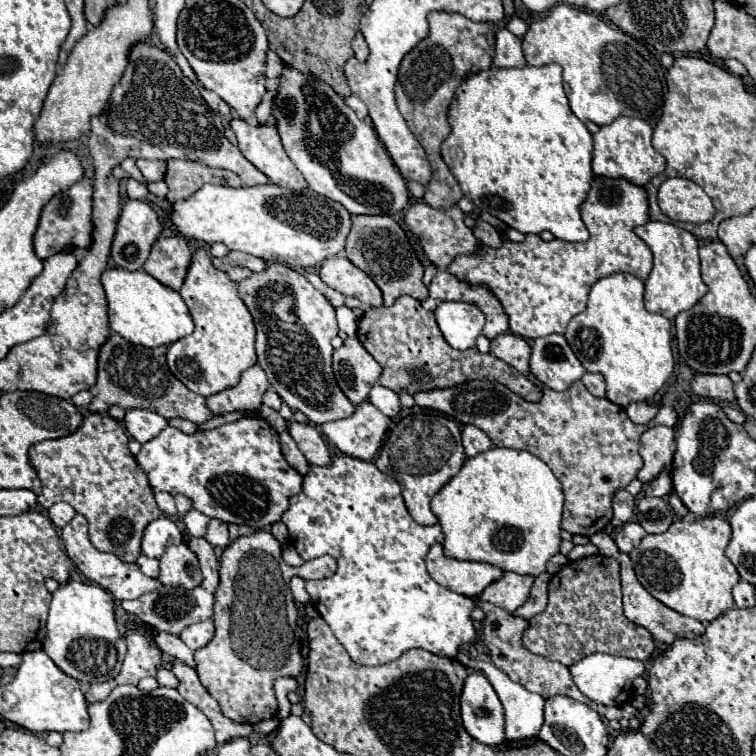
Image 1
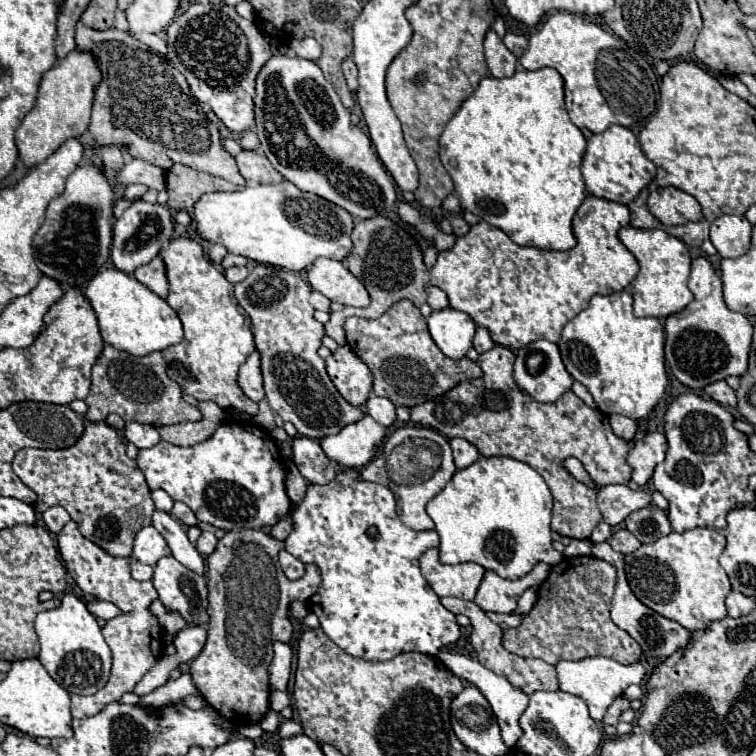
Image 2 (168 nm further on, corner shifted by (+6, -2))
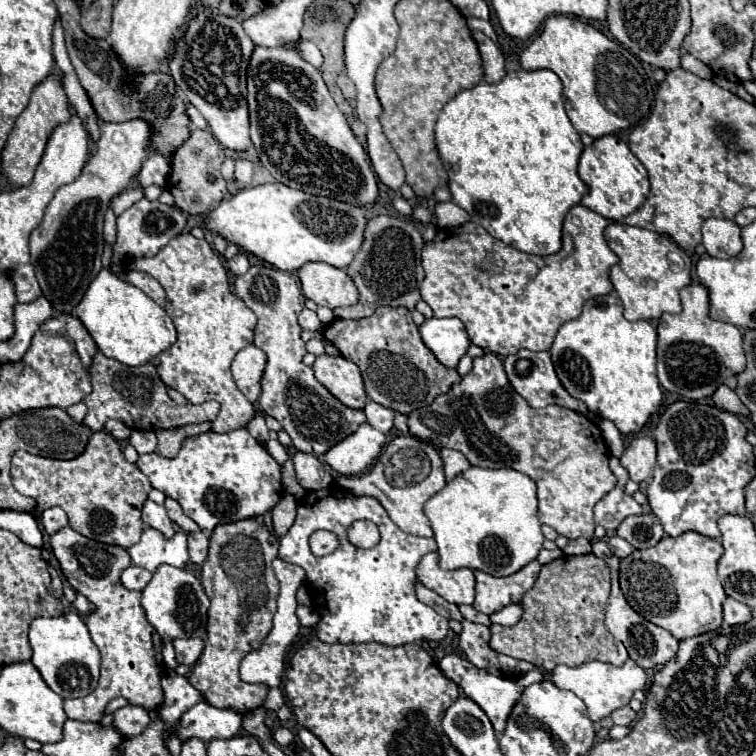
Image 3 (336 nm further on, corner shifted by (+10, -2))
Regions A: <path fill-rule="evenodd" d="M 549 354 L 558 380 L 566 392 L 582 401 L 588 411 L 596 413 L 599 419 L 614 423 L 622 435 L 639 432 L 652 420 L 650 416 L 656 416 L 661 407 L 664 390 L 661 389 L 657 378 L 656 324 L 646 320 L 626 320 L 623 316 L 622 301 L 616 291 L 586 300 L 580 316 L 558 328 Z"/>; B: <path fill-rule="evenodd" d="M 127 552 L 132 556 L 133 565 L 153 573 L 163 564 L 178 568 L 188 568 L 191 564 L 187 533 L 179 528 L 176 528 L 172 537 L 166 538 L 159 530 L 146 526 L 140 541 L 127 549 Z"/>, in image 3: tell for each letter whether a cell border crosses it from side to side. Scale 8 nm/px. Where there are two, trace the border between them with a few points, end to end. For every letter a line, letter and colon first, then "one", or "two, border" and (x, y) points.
A: one
B: one

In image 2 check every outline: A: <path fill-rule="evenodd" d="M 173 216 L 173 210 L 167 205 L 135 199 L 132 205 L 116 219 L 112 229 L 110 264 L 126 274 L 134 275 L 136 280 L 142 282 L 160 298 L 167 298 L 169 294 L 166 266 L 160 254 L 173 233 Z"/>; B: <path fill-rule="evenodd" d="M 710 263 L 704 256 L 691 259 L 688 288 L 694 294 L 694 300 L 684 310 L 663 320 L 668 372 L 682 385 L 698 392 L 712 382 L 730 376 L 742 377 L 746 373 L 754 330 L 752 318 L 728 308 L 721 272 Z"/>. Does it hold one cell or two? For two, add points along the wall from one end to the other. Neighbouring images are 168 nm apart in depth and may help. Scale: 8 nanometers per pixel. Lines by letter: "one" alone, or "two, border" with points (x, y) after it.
A: two, border (159, 255), (140, 265), (133, 274)
B: one

